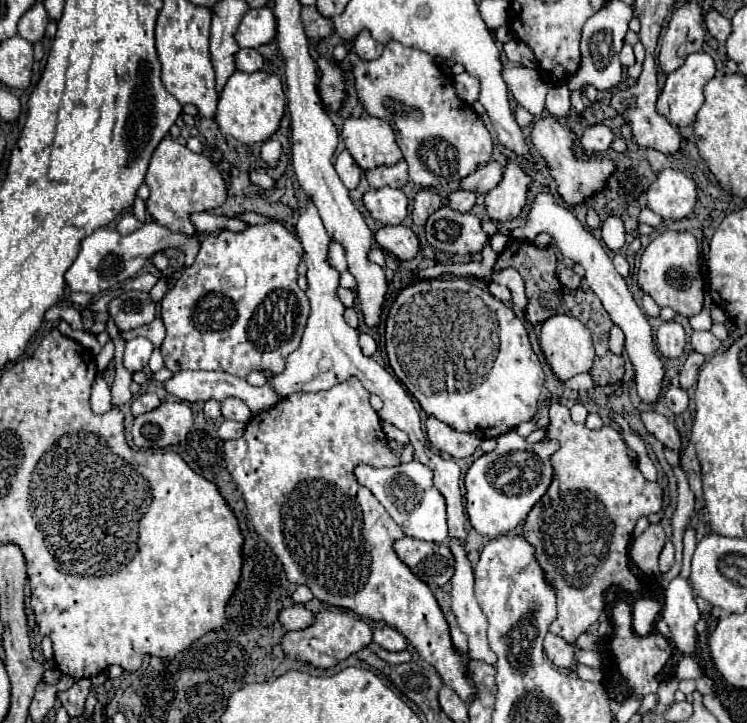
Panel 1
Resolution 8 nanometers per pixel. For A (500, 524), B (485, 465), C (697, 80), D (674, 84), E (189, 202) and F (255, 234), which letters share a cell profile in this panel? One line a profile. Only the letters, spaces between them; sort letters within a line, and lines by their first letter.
A B
C D
E
F

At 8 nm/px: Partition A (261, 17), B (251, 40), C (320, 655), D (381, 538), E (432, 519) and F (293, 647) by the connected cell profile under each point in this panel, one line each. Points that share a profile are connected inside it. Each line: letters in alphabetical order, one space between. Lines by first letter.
A B
C F
D
E

